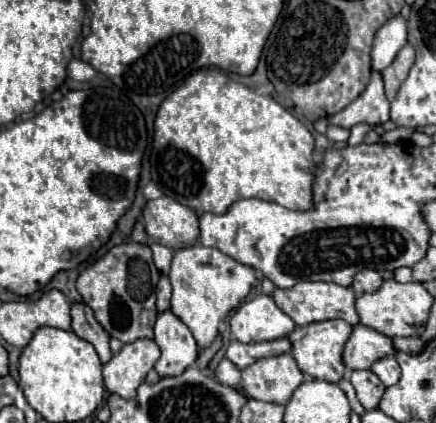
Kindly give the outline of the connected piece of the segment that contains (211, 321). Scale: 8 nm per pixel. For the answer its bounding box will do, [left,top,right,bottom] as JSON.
[169,242,255,348]

